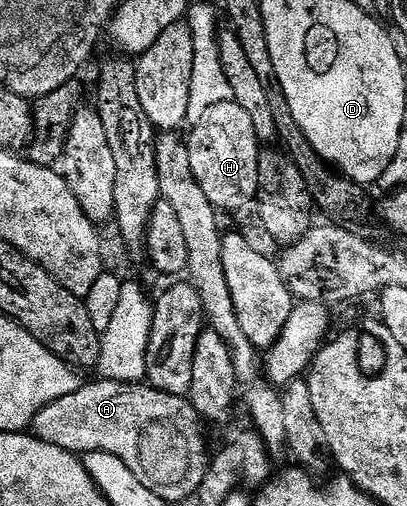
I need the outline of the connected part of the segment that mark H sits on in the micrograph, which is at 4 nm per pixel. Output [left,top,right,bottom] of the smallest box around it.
[185,99,261,211]

